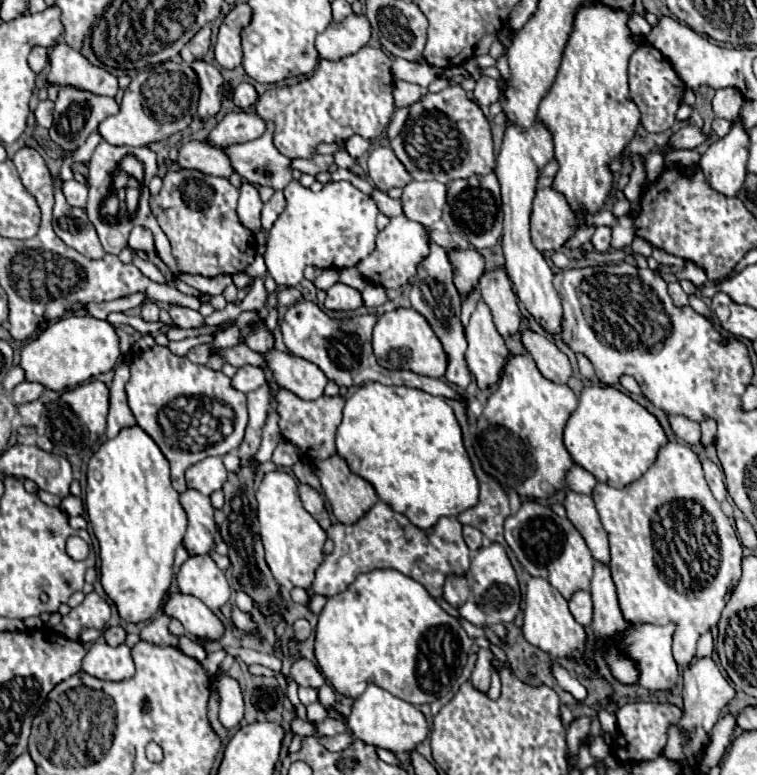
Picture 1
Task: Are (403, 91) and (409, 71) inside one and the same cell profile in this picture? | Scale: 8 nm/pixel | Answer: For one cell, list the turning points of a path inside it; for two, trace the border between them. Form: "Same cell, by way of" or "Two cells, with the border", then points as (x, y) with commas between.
Two cells, with the border (394, 81), (402, 80), (405, 82), (410, 82), (411, 84), (418, 84), (419, 86), (422, 86), (424, 89), (427, 89)

